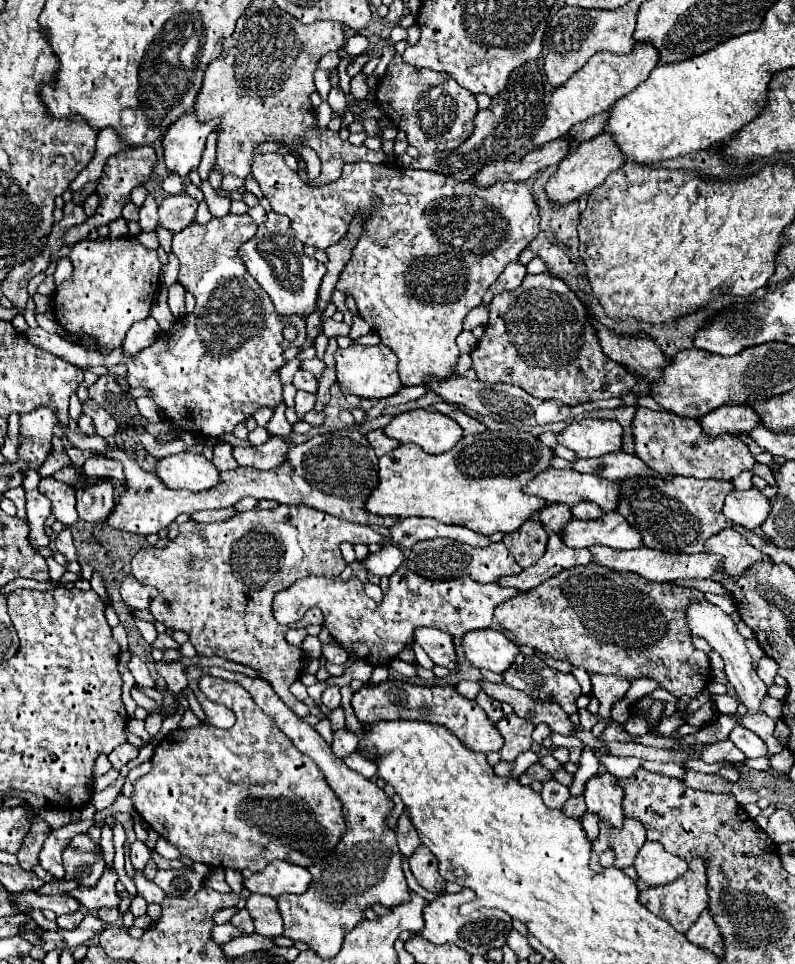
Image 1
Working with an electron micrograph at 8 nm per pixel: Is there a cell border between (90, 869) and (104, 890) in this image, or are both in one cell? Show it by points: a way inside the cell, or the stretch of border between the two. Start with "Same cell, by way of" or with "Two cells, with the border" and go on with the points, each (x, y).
Two cells, with the border (79, 886), (96, 886), (96, 883), (99, 883), (99, 880), (101, 879), (101, 876), (103, 875), (104, 871)

